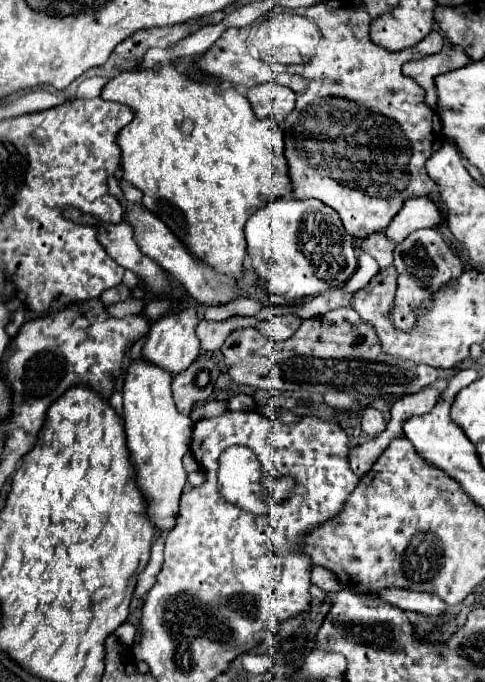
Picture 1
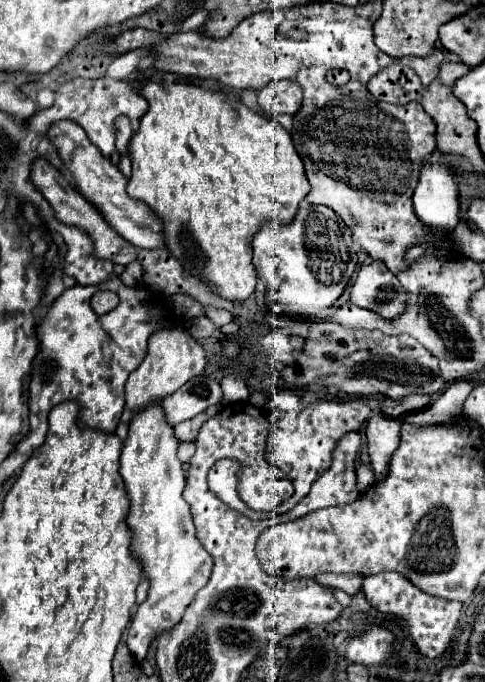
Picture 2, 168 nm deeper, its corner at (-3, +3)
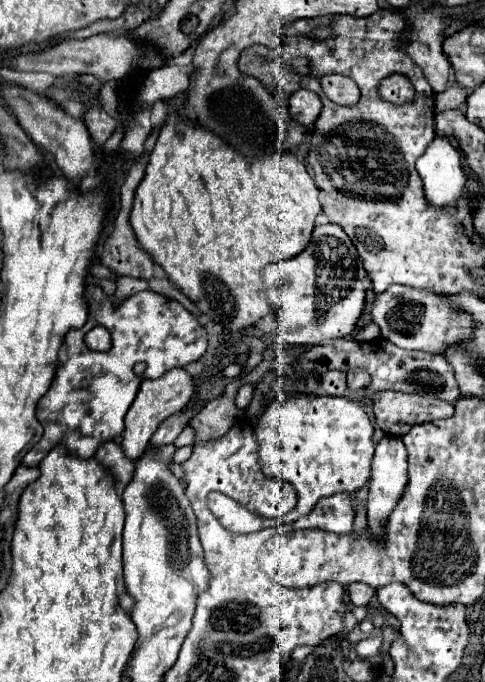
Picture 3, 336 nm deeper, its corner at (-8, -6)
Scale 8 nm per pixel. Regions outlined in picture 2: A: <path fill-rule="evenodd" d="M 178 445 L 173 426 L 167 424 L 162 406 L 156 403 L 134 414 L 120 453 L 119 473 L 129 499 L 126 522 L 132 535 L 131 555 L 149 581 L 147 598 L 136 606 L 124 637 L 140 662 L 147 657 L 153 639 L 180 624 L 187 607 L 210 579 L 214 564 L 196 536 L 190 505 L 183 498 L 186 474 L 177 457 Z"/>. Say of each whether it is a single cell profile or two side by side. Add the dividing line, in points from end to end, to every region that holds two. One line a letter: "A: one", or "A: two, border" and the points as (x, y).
A: one

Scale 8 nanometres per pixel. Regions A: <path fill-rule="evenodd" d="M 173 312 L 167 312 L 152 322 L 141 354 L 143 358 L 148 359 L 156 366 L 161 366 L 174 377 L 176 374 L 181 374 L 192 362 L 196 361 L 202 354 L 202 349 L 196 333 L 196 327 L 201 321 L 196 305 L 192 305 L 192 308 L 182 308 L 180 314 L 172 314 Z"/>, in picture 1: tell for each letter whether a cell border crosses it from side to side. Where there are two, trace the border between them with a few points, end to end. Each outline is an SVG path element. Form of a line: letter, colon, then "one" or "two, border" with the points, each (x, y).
A: one

